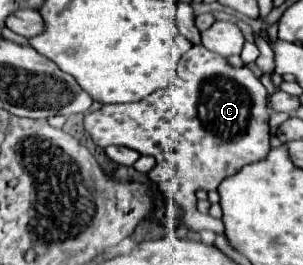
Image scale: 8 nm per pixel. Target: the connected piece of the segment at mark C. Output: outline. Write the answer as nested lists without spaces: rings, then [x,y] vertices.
[[[194,45],[182,55],[178,63],[178,81],[160,91],[154,91],[140,103],[108,105],[94,113],[84,115],[84,129],[90,133],[92,141],[100,147],[124,145],[140,155],[152,155],[156,167],[148,173],[150,182],[160,187],[166,201],[172,200],[184,215],[184,223],[192,231],[214,231],[224,235],[224,223],[214,217],[206,217],[196,211],[196,191],[198,189],[218,189],[220,181],[228,175],[238,173],[244,165],[262,161],[270,153],[270,127],[268,127],[268,93],[258,77],[248,67],[232,67],[224,57],[208,51],[204,45]]]

